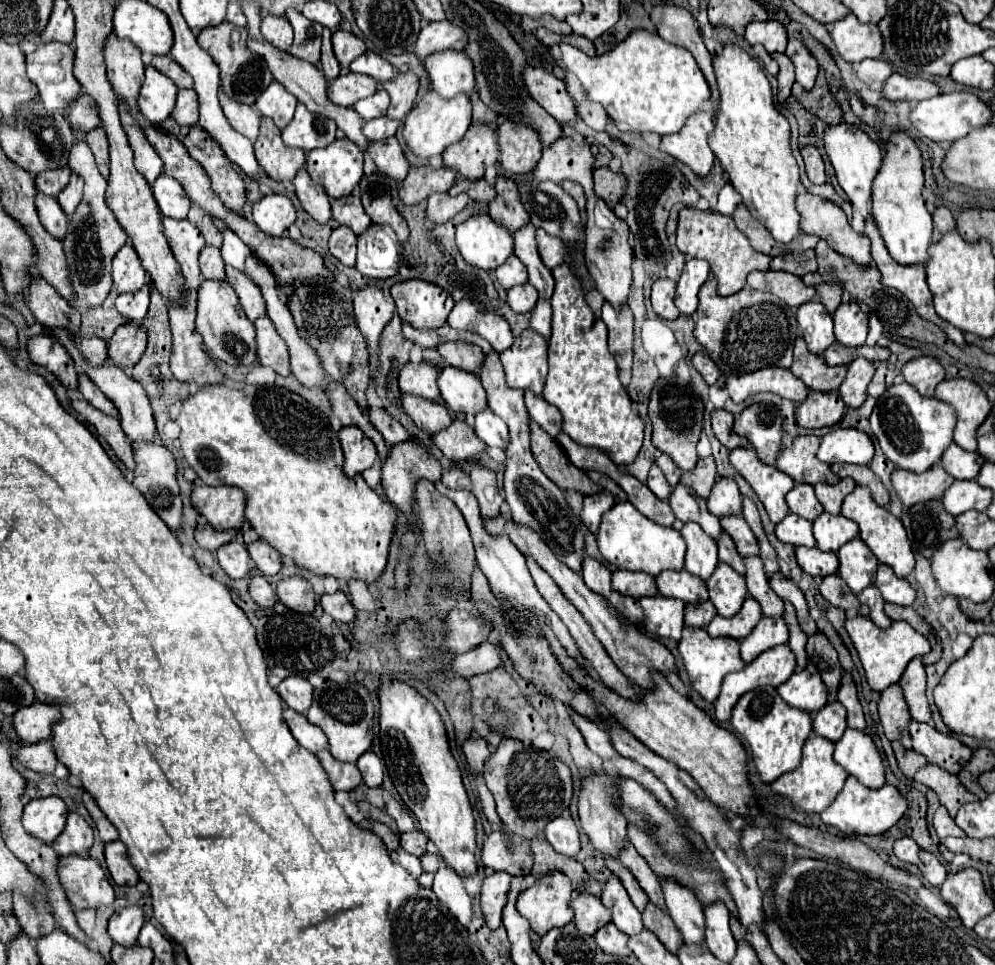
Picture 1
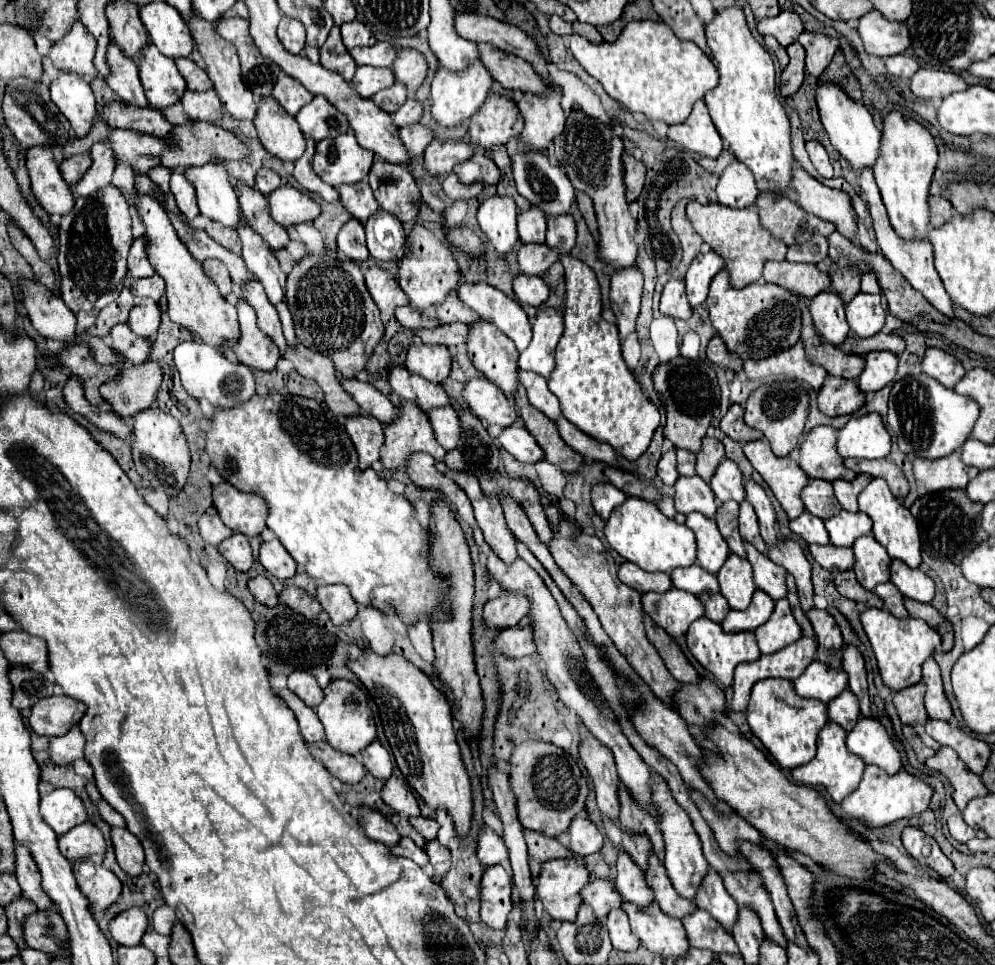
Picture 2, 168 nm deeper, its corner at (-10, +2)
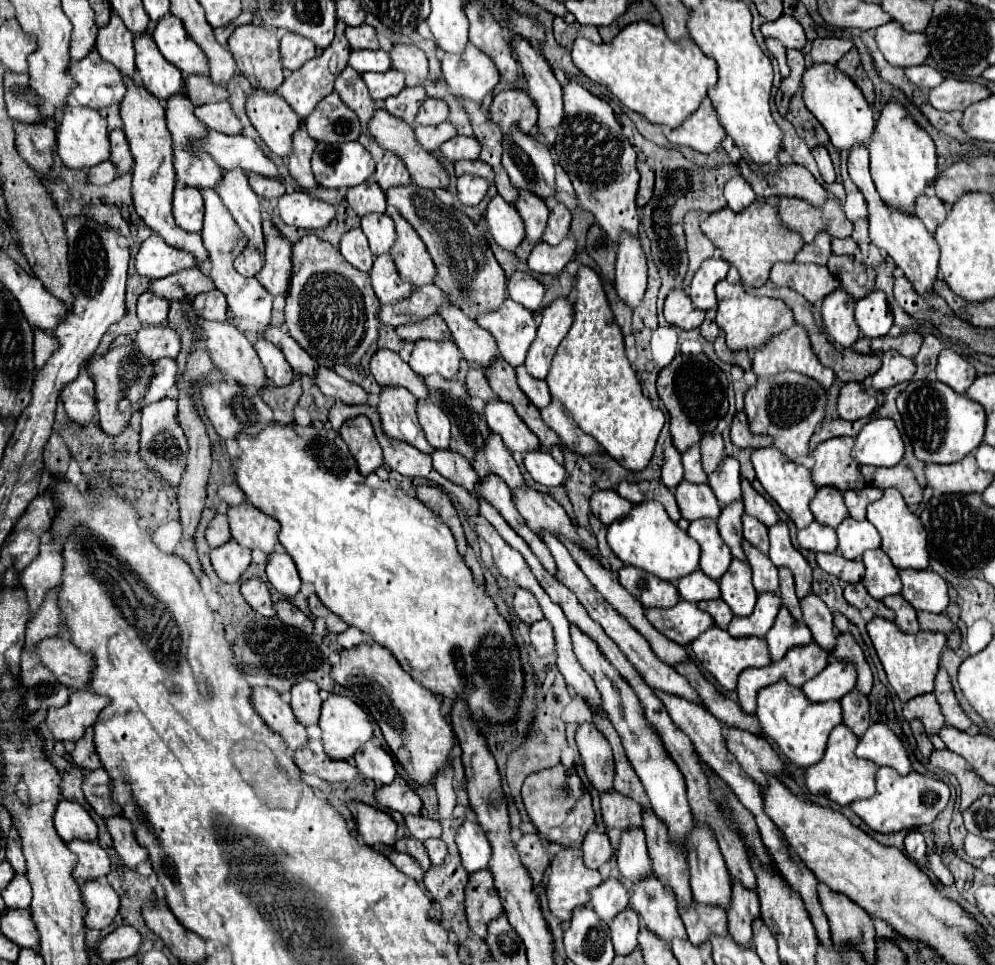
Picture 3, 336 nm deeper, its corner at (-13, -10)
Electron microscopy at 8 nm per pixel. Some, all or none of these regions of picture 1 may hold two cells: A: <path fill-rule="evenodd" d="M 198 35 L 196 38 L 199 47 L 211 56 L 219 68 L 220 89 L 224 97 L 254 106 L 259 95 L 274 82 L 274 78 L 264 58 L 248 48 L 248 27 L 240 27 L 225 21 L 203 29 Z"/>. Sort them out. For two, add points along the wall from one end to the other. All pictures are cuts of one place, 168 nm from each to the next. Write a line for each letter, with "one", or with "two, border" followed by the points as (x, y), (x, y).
A: one

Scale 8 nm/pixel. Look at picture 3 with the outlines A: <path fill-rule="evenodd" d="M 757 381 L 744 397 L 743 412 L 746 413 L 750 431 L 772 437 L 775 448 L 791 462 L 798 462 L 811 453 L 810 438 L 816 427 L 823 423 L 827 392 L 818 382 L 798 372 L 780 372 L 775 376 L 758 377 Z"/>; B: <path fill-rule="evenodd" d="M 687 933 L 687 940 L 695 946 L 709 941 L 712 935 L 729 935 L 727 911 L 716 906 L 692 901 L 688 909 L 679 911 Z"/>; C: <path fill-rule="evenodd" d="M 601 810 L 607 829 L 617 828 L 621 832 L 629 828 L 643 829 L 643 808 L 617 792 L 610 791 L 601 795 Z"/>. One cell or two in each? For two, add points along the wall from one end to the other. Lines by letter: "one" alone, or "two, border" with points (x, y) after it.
A: one
B: one
C: one

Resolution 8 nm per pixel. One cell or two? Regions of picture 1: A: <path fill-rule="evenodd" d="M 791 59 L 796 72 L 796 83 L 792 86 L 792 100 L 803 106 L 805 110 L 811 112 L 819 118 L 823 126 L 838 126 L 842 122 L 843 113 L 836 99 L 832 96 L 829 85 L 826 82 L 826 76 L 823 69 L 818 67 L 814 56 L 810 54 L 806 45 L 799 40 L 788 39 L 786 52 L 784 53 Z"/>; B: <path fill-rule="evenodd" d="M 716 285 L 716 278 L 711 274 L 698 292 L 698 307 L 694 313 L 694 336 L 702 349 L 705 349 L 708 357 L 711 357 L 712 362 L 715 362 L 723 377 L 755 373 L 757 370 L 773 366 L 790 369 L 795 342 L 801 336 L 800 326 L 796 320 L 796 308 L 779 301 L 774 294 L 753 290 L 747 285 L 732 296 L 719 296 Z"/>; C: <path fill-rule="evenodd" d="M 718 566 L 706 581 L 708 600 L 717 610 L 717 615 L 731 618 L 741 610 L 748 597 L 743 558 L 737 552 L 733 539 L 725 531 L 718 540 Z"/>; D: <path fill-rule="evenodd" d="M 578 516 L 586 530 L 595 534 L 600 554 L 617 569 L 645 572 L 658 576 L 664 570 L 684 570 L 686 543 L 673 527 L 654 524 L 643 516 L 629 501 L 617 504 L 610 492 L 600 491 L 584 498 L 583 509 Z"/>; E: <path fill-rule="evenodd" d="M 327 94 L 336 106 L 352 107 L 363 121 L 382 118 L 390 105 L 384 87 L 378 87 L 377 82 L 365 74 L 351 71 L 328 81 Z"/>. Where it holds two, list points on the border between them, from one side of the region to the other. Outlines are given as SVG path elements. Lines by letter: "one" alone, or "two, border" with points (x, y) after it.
A: two, border (819, 68), (810, 89), (806, 90), (796, 83)
B: one
C: two, border (718, 561), (721, 560), (743, 576)
D: two, border (615, 504), (601, 517), (597, 534)
E: two, border (378, 87), (371, 95), (362, 97), (351, 106)

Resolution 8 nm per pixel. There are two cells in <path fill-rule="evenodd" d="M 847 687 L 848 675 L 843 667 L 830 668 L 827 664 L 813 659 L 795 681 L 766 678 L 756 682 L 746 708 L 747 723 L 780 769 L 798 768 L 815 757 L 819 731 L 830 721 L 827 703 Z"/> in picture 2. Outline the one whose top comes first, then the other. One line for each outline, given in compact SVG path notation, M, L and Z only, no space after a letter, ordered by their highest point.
M813 659L803 674L793 681L793 685L799 696L829 703L848 687L848 675L843 667L830 668Z
M766 678L756 682L750 694L746 714L752 732L782 770L792 770L813 760L819 731L830 721L826 702L799 696L793 681L785 678Z

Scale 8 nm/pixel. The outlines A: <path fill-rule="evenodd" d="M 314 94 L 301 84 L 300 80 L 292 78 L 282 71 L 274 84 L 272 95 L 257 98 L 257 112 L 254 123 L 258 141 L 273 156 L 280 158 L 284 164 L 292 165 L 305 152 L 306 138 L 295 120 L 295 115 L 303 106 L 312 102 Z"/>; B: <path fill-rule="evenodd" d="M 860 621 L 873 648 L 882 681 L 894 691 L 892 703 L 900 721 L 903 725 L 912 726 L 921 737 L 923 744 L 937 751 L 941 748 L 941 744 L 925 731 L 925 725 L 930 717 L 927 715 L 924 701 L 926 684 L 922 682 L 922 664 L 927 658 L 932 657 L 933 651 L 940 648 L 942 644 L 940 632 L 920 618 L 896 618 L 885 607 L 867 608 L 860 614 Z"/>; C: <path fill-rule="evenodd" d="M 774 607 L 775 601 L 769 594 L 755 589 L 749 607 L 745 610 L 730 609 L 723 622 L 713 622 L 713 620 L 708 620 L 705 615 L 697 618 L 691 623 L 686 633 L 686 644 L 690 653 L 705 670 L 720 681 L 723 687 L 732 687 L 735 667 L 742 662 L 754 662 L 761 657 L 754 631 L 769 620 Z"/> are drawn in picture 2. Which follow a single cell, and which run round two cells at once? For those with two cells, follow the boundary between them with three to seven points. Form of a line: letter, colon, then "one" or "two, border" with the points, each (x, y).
A: two, border (272, 94), (276, 101), (293, 117)
B: two, border (921, 682), (918, 681), (903, 689), (898, 689), (894, 693)
C: two, border (720, 623), (721, 627), (728, 632), (753, 631)

